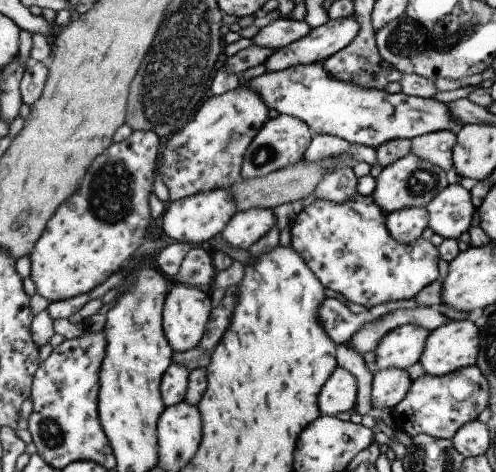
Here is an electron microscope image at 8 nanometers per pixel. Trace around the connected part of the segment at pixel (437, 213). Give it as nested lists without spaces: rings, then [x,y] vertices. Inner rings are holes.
[[[451,182],[440,190],[425,206],[428,216],[428,226],[444,239],[457,240],[459,234],[467,231],[471,224],[471,216],[476,208],[469,199],[469,191],[463,189],[459,183]]]

